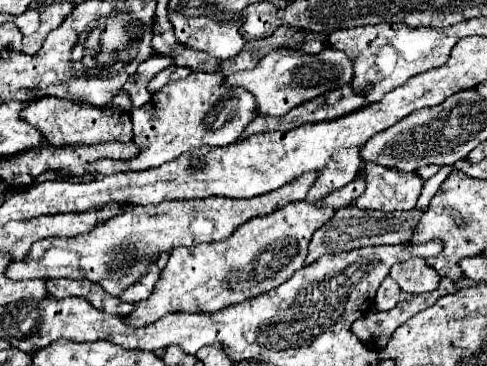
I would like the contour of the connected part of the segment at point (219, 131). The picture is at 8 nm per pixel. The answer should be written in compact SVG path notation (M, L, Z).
M192 72L188 78L184 80L176 80L166 84L158 94L154 94L150 98L150 102L146 102L144 106L138 108L133 107L130 111L133 124L133 140L140 148L138 156L128 158L128 160L112 160L112 158L102 158L96 162L88 162L84 164L86 176L90 178L98 178L98 176L106 176L112 172L122 172L122 170L146 170L146 168L156 168L162 166L174 158L178 158L182 152L200 148L204 144L208 146L228 146L230 142L236 142L240 138L240 134L244 132L244 128L252 122L254 114L254 98L250 98L250 94L246 94L246 90L226 90L222 86L222 78L220 74L204 74L204 72Z

